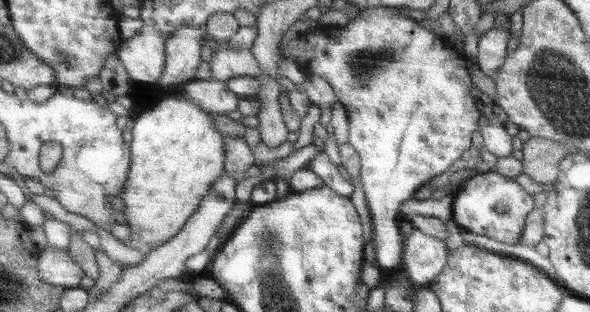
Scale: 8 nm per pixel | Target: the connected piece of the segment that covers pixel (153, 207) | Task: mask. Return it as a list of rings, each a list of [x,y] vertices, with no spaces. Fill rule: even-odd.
[[[171,93],[155,99],[150,108],[140,116],[134,117],[132,129],[133,170],[122,195],[132,228],[132,248],[150,253],[152,249],[170,242],[189,223],[189,220],[201,209],[202,203],[214,189],[214,183],[226,171],[226,140],[218,132],[214,122],[214,113],[204,110],[191,98]]]

